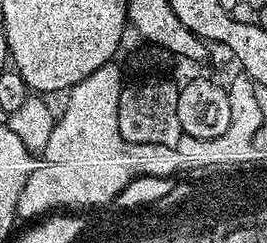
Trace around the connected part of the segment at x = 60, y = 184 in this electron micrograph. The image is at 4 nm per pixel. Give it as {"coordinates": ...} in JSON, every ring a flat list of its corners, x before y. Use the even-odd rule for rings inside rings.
{"coordinates":[[109,63,98,67,94,75,86,75,82,83,67,90,68,102,65,109,58,113,54,131,50,131,50,143,46,143,46,151,39,154,30,179,26,179,26,187,22,187,22,195,18,195,17,218,40,219,53,211,80,211,78,209,83,205,99,207,116,198,131,181,139,177,156,176,159,179,171,179,175,173,181,172,175,149,151,146,150,143,130,143,122,139,118,129,122,80,120,81,120,73,114,66,115,64]]}

